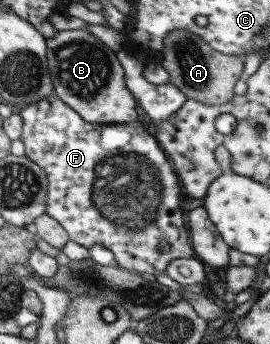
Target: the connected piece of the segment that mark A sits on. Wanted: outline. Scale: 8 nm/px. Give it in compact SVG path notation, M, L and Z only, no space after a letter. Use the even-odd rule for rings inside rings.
M174 29L163 36L164 48L158 63L169 76L169 81L180 89L188 99L202 101L207 105L225 103L231 99L235 82L242 77L243 60L241 56L228 56L216 52L188 29Z

